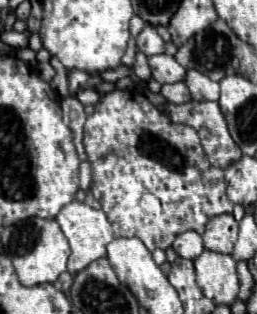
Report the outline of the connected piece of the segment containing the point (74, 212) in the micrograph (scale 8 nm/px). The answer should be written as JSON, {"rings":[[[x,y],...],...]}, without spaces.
{"rings":[[[78,200],[66,204],[60,210],[60,214],[56,216],[56,222],[60,224],[64,236],[70,242],[70,250],[72,250],[72,254],[68,258],[68,272],[70,274],[76,274],[78,270],[86,268],[90,262],[104,258],[106,256],[106,246],[110,244],[110,240],[114,240],[112,224],[108,222],[106,214],[102,210],[96,210],[96,208],[86,206],[84,202],[78,202]]]}

